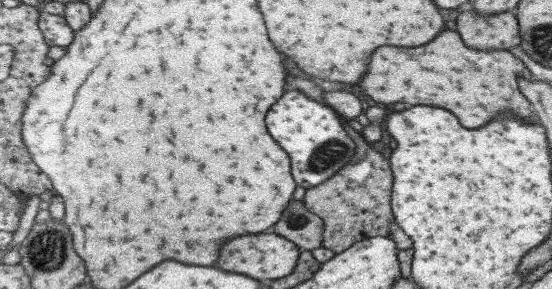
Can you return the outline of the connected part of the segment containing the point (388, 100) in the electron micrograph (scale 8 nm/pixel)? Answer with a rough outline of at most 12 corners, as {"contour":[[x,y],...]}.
{"contour":[[459,32],[379,46],[359,82],[375,102],[451,110],[467,128],[501,112],[535,122],[529,76]]}

